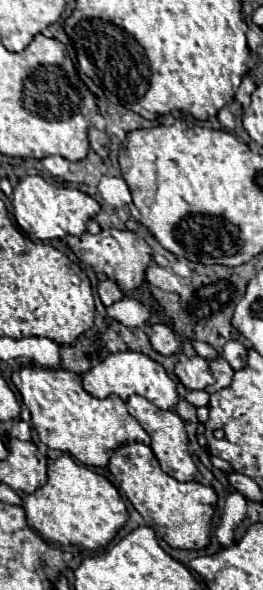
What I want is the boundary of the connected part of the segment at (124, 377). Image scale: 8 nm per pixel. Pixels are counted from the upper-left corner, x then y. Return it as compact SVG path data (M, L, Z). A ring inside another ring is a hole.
M133 350L115 352L111 356L107 356L99 366L95 366L83 374L83 386L95 398L107 398L109 394L117 394L121 400L127 400L129 396L139 394L139 396L147 398L149 402L153 402L155 406L159 406L161 410L169 410L179 402L177 384L167 376L165 368L159 362L151 360L149 356L145 356L141 352L133 352Z

